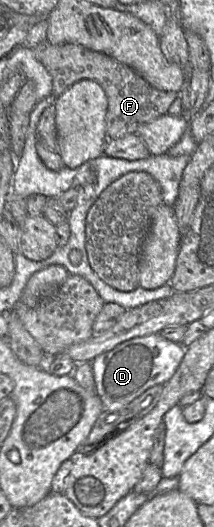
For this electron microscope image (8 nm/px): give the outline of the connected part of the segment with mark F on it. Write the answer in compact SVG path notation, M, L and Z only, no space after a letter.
M46 40L33 50L38 61L52 77L52 95L58 97L71 85L83 79L94 80L102 87L108 102L105 117L108 139L135 134L142 124L167 114L170 105L178 96L178 93L154 88L126 64L79 44L54 45Z

